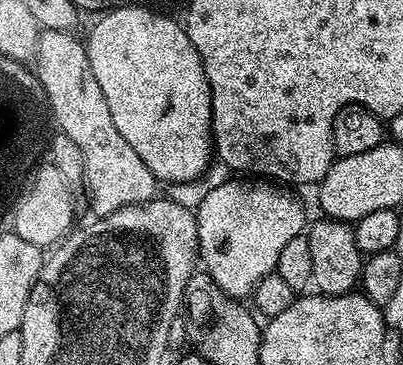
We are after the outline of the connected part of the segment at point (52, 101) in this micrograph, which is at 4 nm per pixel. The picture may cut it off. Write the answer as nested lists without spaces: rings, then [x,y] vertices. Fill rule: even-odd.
[[[42,31],[37,42],[35,73],[41,83],[47,108],[53,111],[53,120],[58,124],[60,135],[71,138],[83,154],[85,178],[83,188],[89,191],[89,204],[93,207],[93,216],[100,218],[126,208],[132,204],[146,204],[154,199],[153,192],[159,187],[157,177],[147,170],[147,162],[135,154],[134,148],[119,134],[115,121],[111,119],[111,110],[107,110],[107,98],[91,74],[89,55],[85,53],[85,44],[69,40],[68,31]]]

